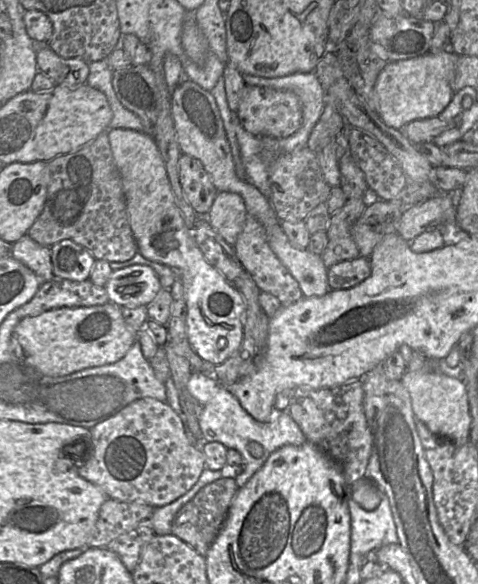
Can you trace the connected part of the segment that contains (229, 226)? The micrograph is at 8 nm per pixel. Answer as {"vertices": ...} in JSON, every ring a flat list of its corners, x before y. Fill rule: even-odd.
{"vertices":[[218,192,205,216,212,228,230,245,234,245,246,220,247,210,241,196,233,192]]}

